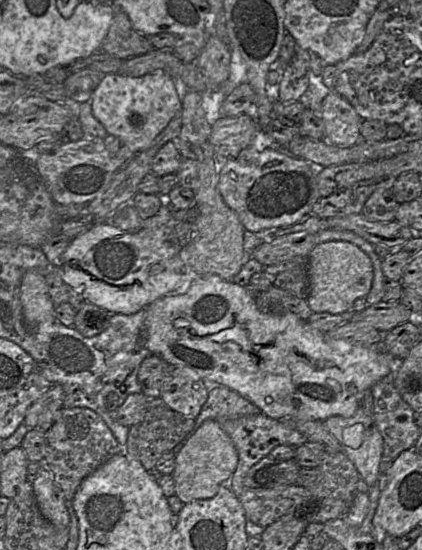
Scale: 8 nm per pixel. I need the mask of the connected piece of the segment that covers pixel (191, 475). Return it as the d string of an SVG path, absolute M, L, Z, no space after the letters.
M205 420L187 437L175 454L175 467L171 474L175 487L174 495L183 504L212 498L217 494L220 484L233 474L237 464L238 453L221 424L216 420Z

